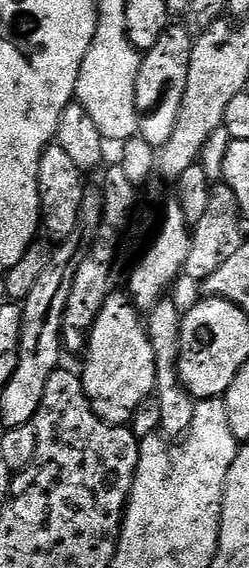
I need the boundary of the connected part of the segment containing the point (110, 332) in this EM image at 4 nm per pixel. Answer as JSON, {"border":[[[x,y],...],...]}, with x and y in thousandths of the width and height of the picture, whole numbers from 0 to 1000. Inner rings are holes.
{"border":[[[450,512],[430,518],[406,555],[390,555],[349,588],[333,632],[325,662],[373,724],[422,745],[510,748],[534,724],[550,724],[550,717],[566,717],[566,710],[618,694],[631,646],[578,560],[506,514]]]}

